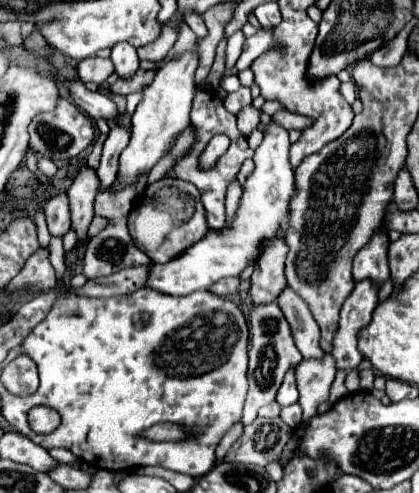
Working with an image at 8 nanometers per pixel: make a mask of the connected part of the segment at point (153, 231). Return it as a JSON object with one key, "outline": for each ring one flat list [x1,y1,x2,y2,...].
{"outline":[[159,179,147,187,141,205,129,215,129,231,133,241,151,257,153,263,167,263,197,241,201,241,207,231,205,207,201,203,195,185,179,179]]}

